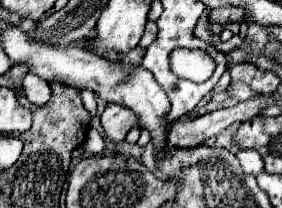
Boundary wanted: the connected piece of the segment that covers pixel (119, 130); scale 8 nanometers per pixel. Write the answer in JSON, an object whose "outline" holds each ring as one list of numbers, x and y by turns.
{"outline":[[108,104,100,116,100,122,102,122,106,136,112,142,122,142,126,138,128,130,138,126,138,118,134,116,134,112,124,106,118,106,118,104]]}

